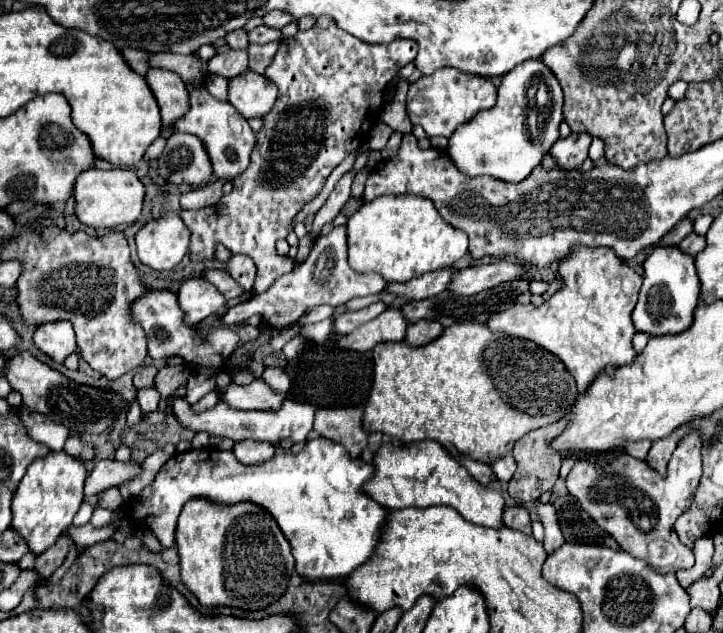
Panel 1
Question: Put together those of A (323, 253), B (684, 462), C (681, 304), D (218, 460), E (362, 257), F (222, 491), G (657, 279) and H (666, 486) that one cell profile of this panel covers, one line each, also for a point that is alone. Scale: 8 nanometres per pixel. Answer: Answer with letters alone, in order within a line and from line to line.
A
B H
C G
D F
E

